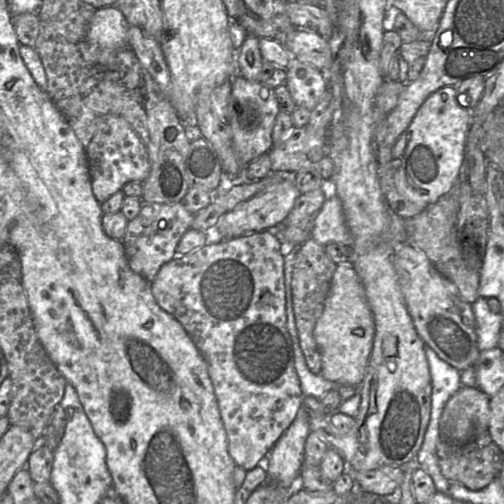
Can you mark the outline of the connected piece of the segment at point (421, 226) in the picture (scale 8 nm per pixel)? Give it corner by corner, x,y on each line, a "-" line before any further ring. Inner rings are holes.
455,188
451,194
411,218
407,222
407,235
409,243
423,251
438,271
457,286
462,296
473,303
478,298
481,266
470,266
464,258
456,226
458,210
459,199

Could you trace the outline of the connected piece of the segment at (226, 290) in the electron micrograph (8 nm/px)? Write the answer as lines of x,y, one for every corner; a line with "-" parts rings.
262,231
227,240
209,241
203,247
184,256
176,256
165,263
151,282
151,291
158,305
182,324
205,359
226,430
229,454
235,464
247,472
265,461
276,441
296,418
304,397
295,370
292,339
287,329
284,285
285,248
286,246
280,241
275,231

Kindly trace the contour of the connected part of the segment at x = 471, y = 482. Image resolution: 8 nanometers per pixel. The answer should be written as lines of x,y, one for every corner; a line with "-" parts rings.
488,428
488,434
485,434
485,436
479,436
476,438
472,443
465,445
465,446
454,446
450,443
448,443
444,438
441,437
439,442
437,443
437,457
438,457
438,463
441,470
442,475
449,481
457,481
466,486
470,490
478,491
483,488
485,488
490,482
492,482
494,479
498,478
500,471
502,469
502,463
503,463
503,453
500,450
500,448
491,440
489,435
489,428

